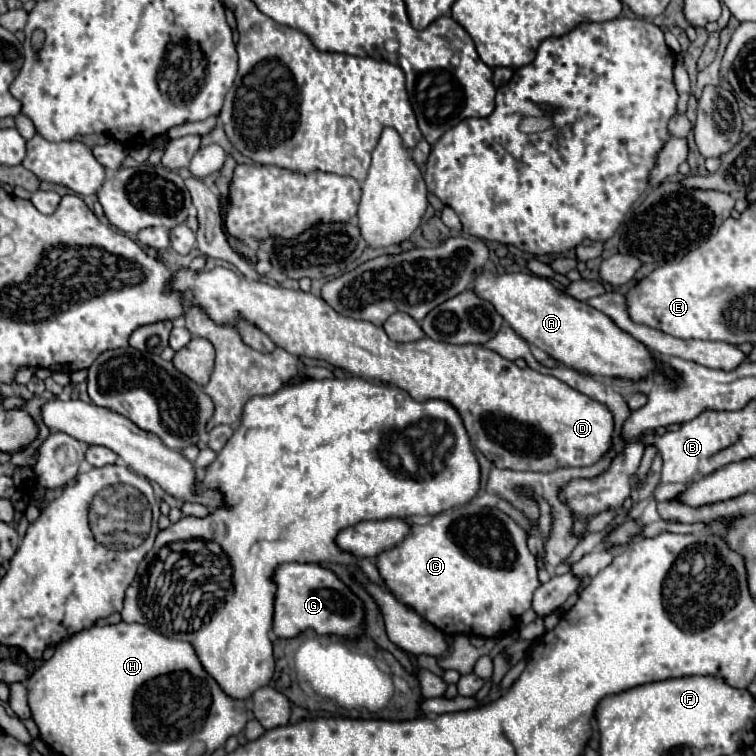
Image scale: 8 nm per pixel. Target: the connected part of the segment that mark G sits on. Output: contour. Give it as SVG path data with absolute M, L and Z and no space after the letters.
M284 563L274 569L274 619L272 631L276 637L296 637L304 629L314 629L318 635L342 635L356 639L362 631L364 605L338 577L314 563Z

